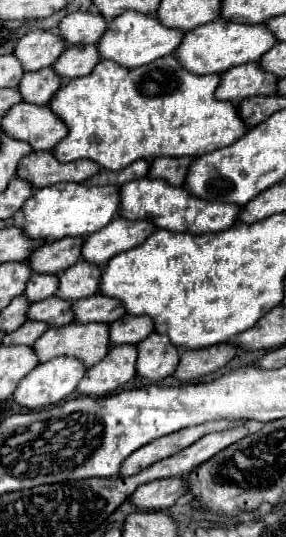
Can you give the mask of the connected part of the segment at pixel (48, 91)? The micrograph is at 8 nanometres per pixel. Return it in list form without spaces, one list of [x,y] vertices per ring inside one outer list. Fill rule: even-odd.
[[[44,68],[38,72],[26,72],[18,84],[18,92],[22,94],[24,102],[44,106],[50,102],[60,84],[62,80],[50,68]]]

